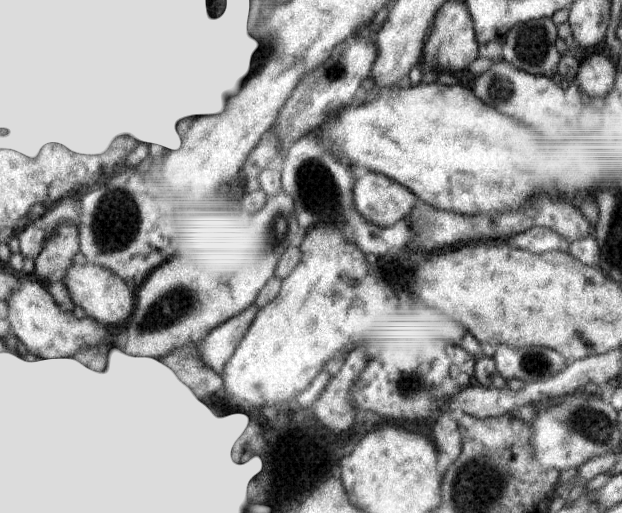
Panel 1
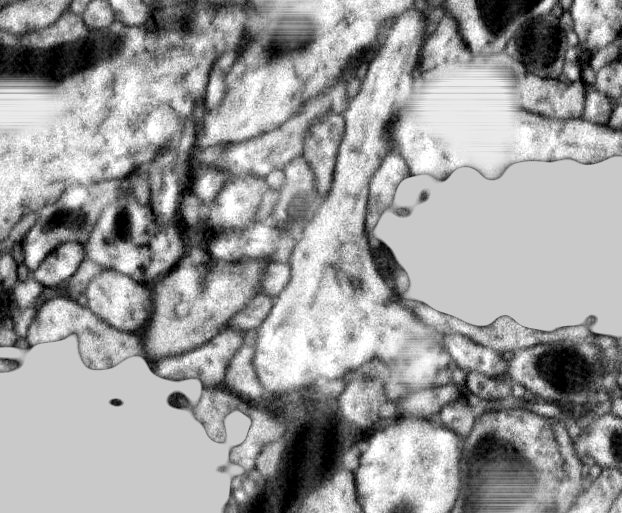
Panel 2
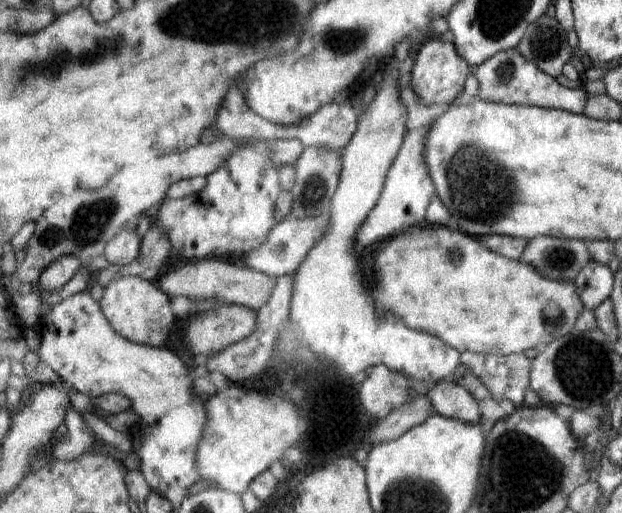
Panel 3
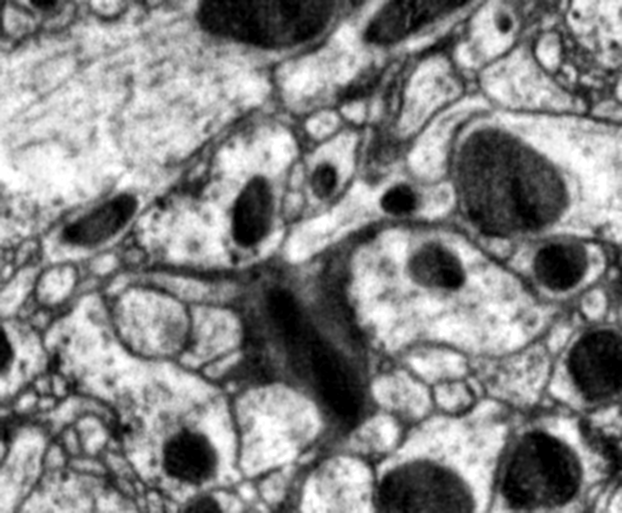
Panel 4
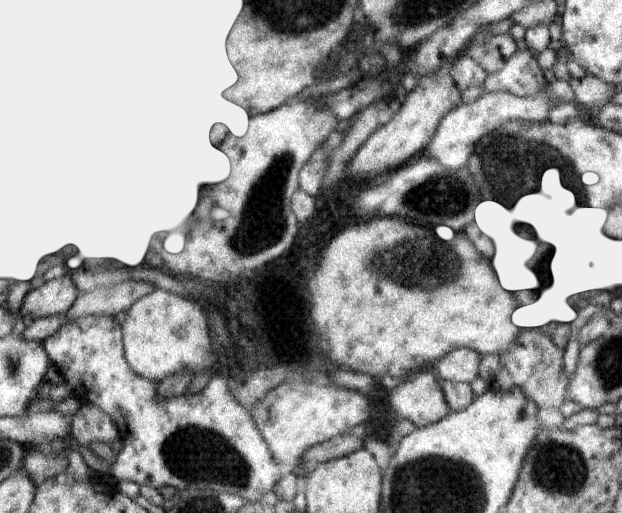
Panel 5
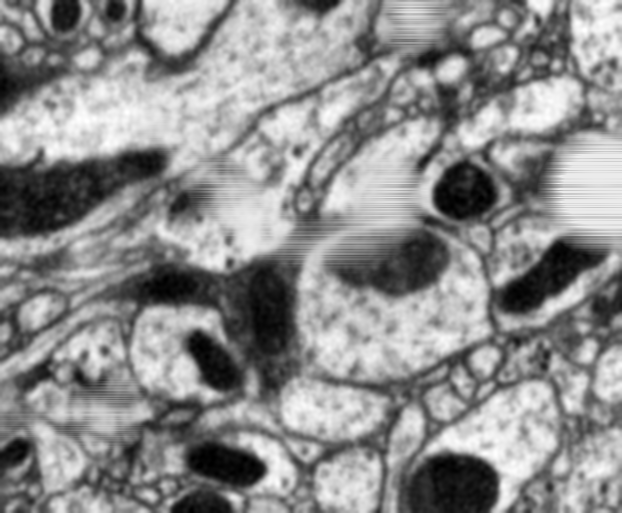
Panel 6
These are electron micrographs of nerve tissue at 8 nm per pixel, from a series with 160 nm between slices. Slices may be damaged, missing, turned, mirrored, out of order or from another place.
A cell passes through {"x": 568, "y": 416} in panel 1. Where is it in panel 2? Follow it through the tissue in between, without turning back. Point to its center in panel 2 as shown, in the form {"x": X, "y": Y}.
{"x": 612, "y": 442}

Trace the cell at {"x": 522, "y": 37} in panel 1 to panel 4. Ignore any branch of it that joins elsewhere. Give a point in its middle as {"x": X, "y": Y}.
{"x": 548, "y": 48}

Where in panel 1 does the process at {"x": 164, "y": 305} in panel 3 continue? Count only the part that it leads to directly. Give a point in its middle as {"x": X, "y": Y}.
{"x": 105, "y": 298}

